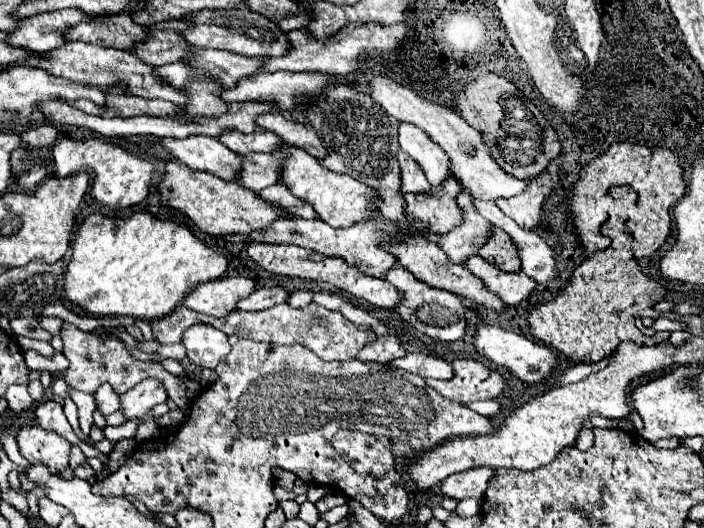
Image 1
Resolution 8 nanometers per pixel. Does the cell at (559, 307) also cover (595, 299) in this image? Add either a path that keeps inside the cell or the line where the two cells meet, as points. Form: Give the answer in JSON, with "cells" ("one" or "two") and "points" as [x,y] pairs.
{"cells":"one","points":[[578,299]]}

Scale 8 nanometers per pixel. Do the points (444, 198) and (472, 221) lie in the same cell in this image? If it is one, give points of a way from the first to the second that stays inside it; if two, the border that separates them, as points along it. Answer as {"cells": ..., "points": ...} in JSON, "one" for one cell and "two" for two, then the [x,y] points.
{"cells":"two","points":[[435,237],[440,234],[447,234],[451,229],[462,223],[462,213],[461,209],[458,208],[456,198],[463,191]]}

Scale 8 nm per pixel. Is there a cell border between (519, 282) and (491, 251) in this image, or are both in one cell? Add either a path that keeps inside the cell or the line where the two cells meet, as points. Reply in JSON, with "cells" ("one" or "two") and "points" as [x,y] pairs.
{"cells":"two","points":[[477,254],[485,261],[489,261],[497,269],[501,269],[501,271],[515,272],[521,270]]}

